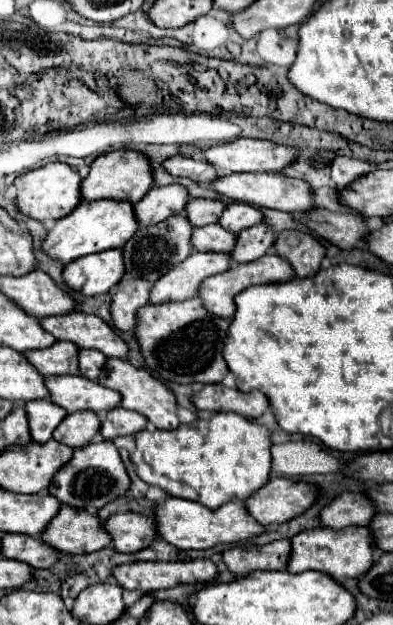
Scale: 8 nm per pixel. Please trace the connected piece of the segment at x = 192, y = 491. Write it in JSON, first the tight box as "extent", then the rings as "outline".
{"extent":[130,413,270,509],"outline":[[[214,413],[210,419],[196,419],[174,431],[138,431],[130,459],[136,473],[148,485],[156,485],[172,497],[200,501],[218,509],[230,499],[248,497],[268,483],[270,433],[236,413]]]}

